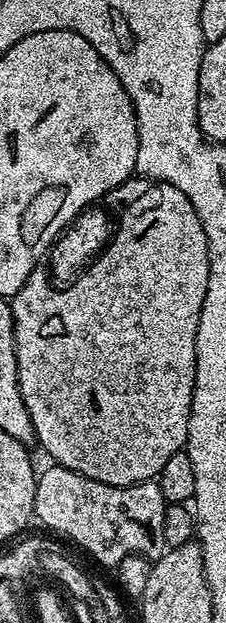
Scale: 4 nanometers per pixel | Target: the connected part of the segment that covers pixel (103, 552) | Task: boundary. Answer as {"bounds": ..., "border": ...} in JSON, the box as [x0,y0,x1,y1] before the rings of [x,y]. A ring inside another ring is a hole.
{"bounds":[34,464,168,567],"border":[[[47,464],[47,469],[37,474],[34,517],[51,529],[51,534],[63,533],[75,541],[86,553],[91,553],[102,565],[116,567],[125,557],[144,557],[153,563],[166,554],[164,539],[164,511],[168,502],[160,491],[157,480],[141,481],[139,485],[109,485],[96,479],[88,479],[62,465]]]}

